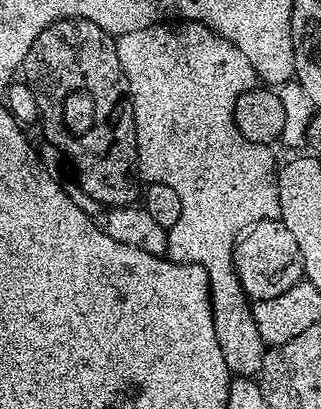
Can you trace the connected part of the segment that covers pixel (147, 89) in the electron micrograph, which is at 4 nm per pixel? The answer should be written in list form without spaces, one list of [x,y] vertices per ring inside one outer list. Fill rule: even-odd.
[[[63,18],[49,24],[47,28],[38,37],[36,42],[32,42],[32,50],[28,50],[28,54],[24,58],[21,71],[26,72],[26,80],[30,83],[30,88],[34,91],[34,104],[38,111],[38,116],[42,119],[42,132],[44,134],[43,144],[37,145],[38,155],[42,157],[42,165],[44,170],[48,170],[48,174],[52,174],[52,178],[58,180],[58,184],[64,190],[64,194],[68,194],[68,198],[72,198],[72,202],[76,202],[76,206],[80,206],[80,210],[84,210],[84,214],[98,218],[103,215],[106,204],[107,209],[125,208],[133,205],[134,200],[139,199],[140,184],[129,176],[130,167],[134,164],[134,159],[138,156],[138,172],[143,176],[146,184],[163,184],[164,186],[172,186],[172,190],[176,190],[176,194],[180,194],[180,202],[182,203],[182,213],[176,221],[176,226],[172,226],[166,233],[166,256],[176,261],[177,264],[199,264],[205,270],[210,279],[210,305],[212,306],[212,318],[216,326],[216,342],[220,342],[220,350],[224,353],[224,362],[228,362],[231,373],[238,378],[254,378],[261,373],[262,355],[266,353],[268,345],[260,338],[260,326],[256,326],[256,318],[251,301],[246,295],[246,291],[240,286],[238,275],[234,269],[234,246],[238,243],[243,232],[247,228],[251,228],[256,222],[261,220],[277,220],[280,217],[280,198],[278,197],[278,174],[276,171],[276,163],[274,164],[274,156],[270,153],[271,149],[265,144],[257,144],[256,142],[248,142],[248,138],[244,138],[240,134],[240,130],[234,121],[234,107],[236,106],[236,98],[240,98],[240,94],[250,92],[259,83],[256,70],[252,66],[252,62],[248,62],[248,58],[244,58],[244,54],[240,54],[238,46],[232,41],[220,34],[216,34],[208,26],[197,24],[194,20],[185,22],[163,22],[154,24],[151,28],[144,30],[132,30],[132,34],[124,34],[123,36],[109,36],[104,30],[100,30],[100,26],[96,26],[96,22],[89,18],[83,20],[70,20],[71,18]],[[118,48],[122,52],[126,52],[126,72],[122,69],[122,60],[118,57]],[[86,76],[90,76],[90,80],[94,80],[94,84],[98,84],[98,88],[102,88],[102,96],[106,96],[106,108],[102,108],[102,120],[98,120],[98,128],[94,128],[94,132],[90,132],[90,136],[82,136],[82,140],[62,140],[62,136],[58,136],[58,116],[54,116],[54,100],[50,100],[50,96],[58,96],[58,92],[62,92],[62,88],[74,88],[74,84],[86,84]],[[54,140],[62,140],[62,149],[52,144]],[[62,155],[66,155],[68,159],[74,163],[74,168],[79,172],[78,184],[72,177],[66,173],[66,164],[62,161]]]

